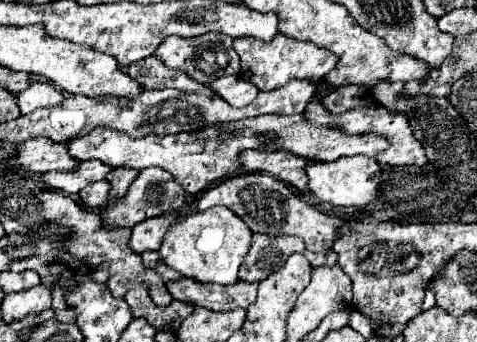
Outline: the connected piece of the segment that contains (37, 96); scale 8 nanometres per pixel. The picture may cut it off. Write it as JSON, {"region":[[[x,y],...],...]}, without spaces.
{"region":[[[33,80],[31,86],[17,94],[17,104],[21,114],[31,114],[37,108],[53,108],[65,100],[63,92],[51,82]]]}

